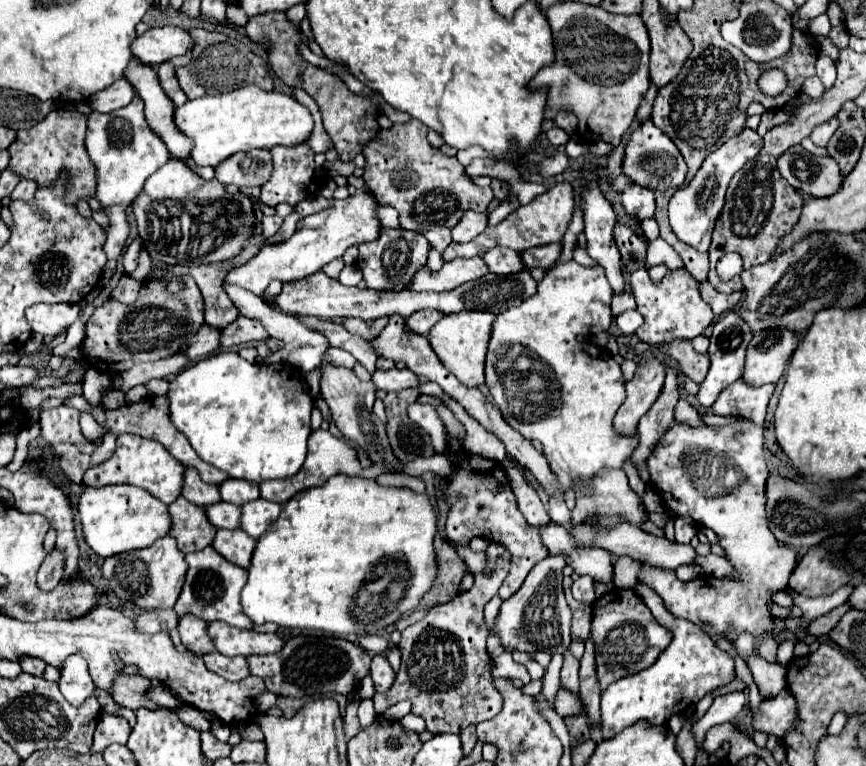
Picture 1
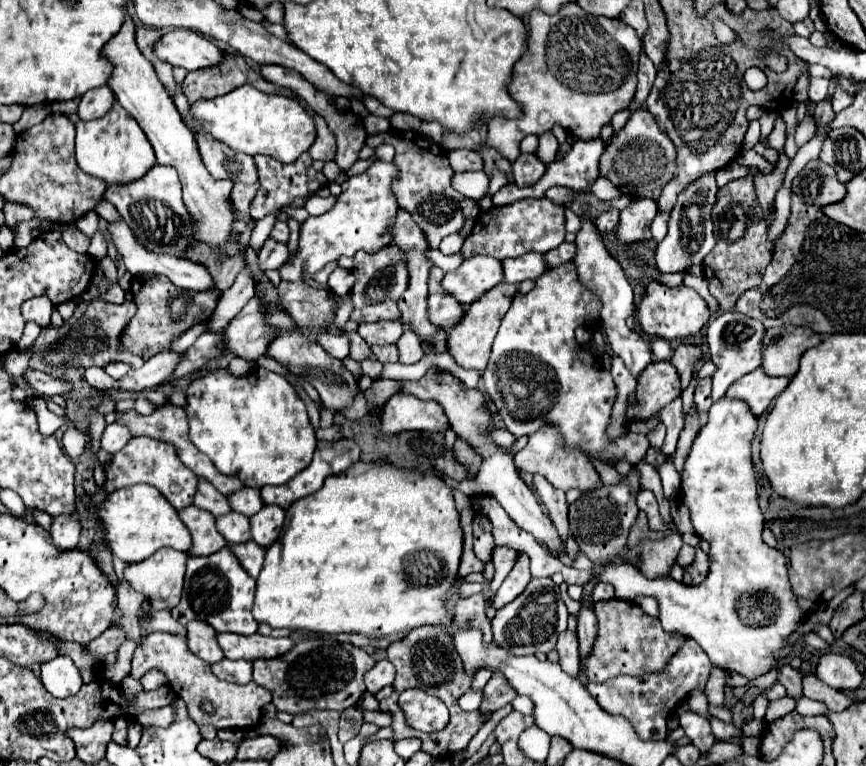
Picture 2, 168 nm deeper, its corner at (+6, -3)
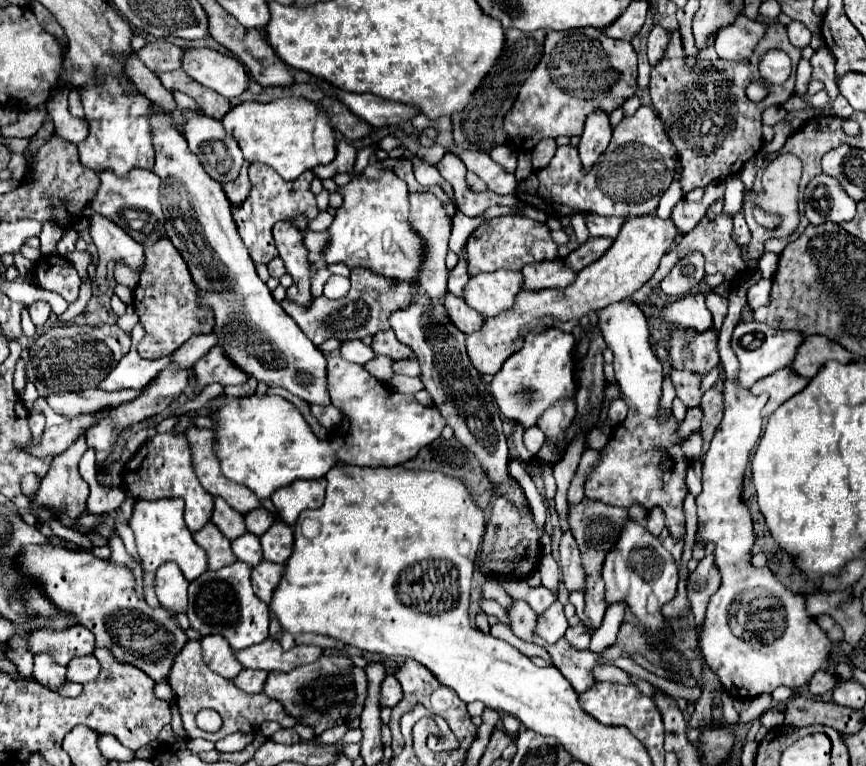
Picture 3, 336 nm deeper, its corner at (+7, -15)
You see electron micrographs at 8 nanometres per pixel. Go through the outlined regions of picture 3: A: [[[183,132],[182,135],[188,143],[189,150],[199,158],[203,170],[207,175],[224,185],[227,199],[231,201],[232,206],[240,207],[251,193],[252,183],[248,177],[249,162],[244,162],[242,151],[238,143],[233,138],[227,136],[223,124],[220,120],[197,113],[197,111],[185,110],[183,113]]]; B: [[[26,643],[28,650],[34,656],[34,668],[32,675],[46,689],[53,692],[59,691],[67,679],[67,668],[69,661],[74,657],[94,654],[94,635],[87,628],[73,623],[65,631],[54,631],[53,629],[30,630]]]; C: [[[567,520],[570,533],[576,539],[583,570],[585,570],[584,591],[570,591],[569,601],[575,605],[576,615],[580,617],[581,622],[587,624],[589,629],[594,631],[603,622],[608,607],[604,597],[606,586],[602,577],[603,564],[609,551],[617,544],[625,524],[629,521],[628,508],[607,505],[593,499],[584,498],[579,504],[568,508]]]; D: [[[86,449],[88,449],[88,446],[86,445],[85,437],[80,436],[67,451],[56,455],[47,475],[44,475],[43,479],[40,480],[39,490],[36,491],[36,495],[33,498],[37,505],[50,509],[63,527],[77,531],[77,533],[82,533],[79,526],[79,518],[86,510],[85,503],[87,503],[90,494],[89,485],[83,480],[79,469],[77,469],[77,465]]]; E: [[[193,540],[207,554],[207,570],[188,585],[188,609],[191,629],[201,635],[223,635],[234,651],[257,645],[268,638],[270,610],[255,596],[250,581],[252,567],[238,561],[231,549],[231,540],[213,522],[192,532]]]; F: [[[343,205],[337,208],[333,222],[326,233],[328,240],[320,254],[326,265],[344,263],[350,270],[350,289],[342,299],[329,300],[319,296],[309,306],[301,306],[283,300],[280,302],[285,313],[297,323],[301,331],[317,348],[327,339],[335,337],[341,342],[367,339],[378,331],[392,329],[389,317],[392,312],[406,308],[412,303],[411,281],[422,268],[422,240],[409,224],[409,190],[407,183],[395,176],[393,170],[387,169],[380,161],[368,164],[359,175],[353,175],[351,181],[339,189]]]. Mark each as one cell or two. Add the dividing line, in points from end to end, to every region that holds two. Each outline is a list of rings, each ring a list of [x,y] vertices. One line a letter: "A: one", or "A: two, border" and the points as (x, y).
A: two, border (244, 162), (239, 174), (224, 186)
B: two, border (34, 656), (42, 651), (48, 653), (57, 663), (65, 666)
C: two, border (584, 591), (583, 612), (587, 623)
D: one
E: two, border (237, 561), (235, 560), (215, 570), (207, 570)
F: two, border (350, 270), (361, 266), (389, 278), (405, 279), (410, 282)

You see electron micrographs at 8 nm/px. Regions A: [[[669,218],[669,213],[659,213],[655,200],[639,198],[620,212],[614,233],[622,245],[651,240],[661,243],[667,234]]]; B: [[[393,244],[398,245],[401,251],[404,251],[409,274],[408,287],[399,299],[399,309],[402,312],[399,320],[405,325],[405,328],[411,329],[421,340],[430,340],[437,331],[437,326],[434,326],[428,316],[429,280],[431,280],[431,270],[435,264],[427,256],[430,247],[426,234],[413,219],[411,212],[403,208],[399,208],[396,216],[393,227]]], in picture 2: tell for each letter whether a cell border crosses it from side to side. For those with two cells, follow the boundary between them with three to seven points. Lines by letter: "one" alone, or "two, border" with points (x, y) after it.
A: two, border (658, 211), (650, 224), (650, 232), (653, 239)
B: one

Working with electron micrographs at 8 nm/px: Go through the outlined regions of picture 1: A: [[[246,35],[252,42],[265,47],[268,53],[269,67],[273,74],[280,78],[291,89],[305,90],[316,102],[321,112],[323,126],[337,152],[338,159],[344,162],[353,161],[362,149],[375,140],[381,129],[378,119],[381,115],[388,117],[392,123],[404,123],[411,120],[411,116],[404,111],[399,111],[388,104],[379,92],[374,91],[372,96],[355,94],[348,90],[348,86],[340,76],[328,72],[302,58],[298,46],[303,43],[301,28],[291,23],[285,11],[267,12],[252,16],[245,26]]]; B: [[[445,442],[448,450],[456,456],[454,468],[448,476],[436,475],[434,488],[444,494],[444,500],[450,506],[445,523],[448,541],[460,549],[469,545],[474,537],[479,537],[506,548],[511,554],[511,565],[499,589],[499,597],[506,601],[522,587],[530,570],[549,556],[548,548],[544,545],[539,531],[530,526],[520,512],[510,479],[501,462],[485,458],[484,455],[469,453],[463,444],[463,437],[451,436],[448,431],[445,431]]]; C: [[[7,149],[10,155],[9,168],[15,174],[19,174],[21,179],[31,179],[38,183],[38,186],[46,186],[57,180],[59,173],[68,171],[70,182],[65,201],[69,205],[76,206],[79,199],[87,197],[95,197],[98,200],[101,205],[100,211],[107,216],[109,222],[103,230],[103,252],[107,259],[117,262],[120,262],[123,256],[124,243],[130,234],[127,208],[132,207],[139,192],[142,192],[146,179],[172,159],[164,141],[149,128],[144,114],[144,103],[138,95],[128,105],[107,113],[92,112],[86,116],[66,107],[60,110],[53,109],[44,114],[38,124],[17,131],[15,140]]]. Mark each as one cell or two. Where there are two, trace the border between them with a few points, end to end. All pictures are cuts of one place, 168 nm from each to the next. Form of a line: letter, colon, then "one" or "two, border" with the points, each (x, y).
A: one
B: one
C: two, border (87, 116), (84, 143), (87, 154), (96, 168), (95, 196)

